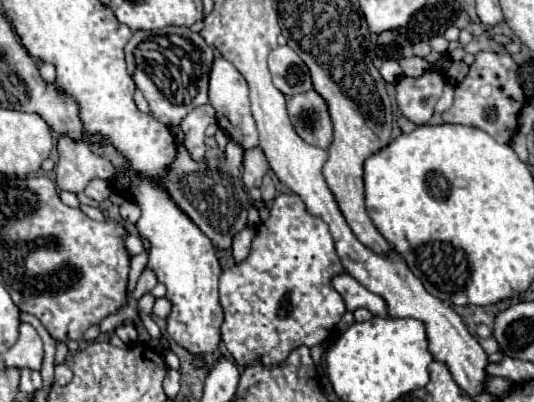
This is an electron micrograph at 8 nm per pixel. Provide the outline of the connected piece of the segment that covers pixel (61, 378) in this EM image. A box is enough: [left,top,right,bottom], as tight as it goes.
[56,363,73,386]

